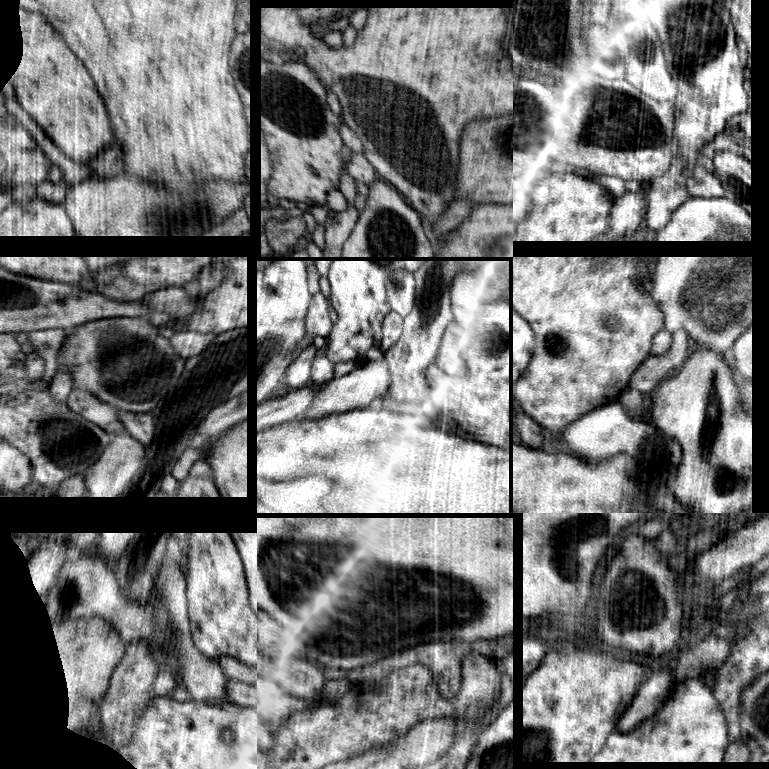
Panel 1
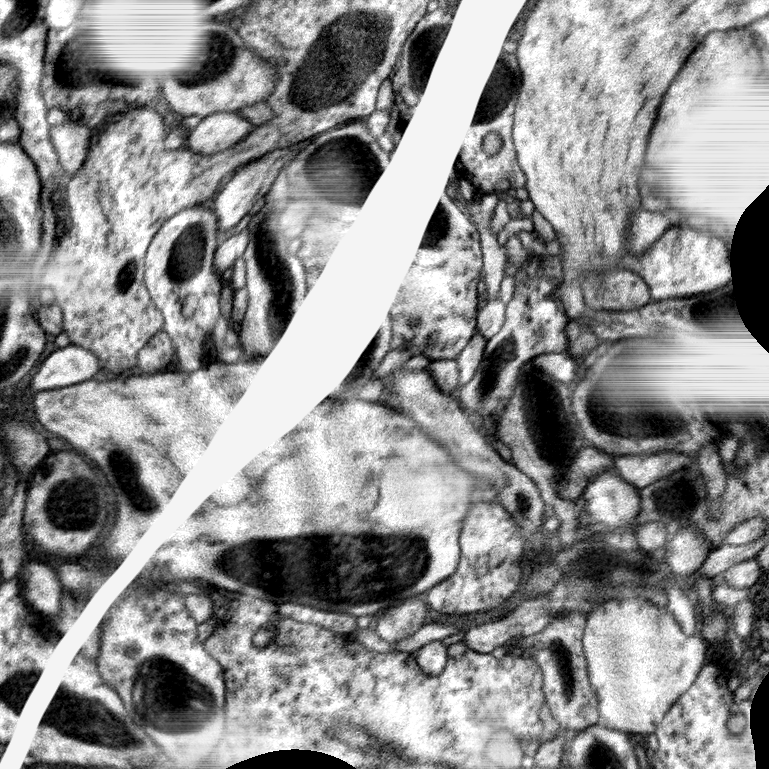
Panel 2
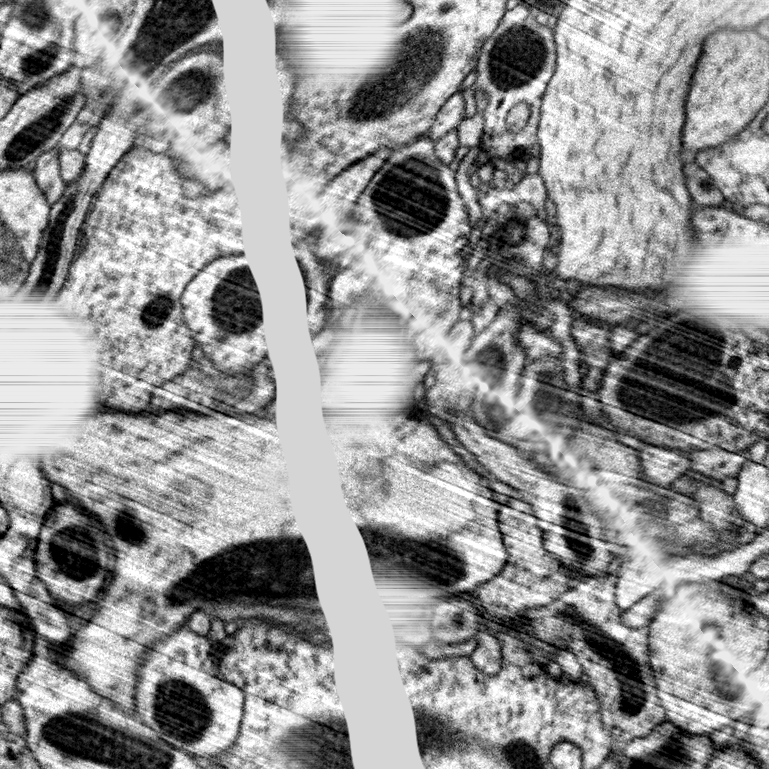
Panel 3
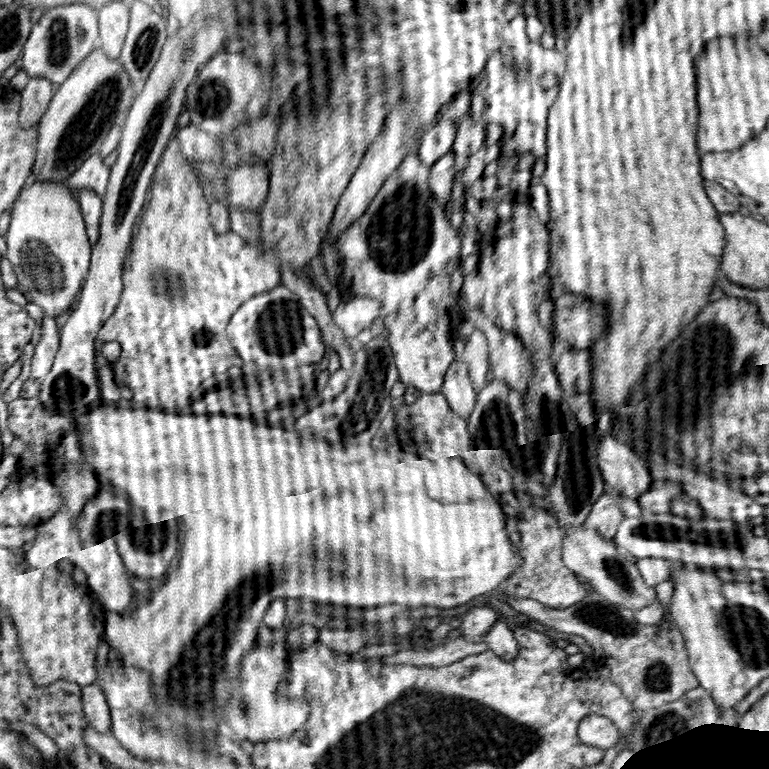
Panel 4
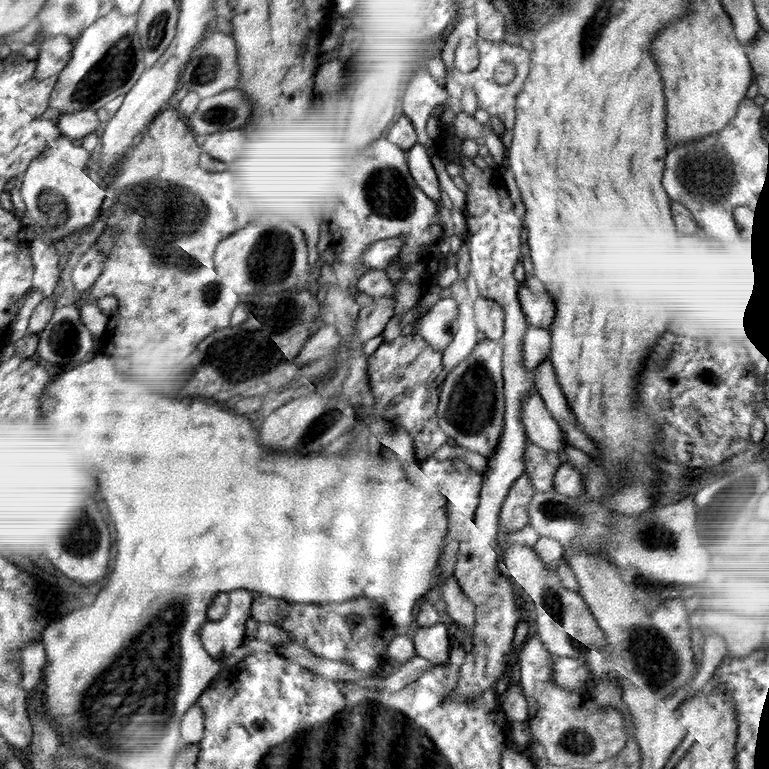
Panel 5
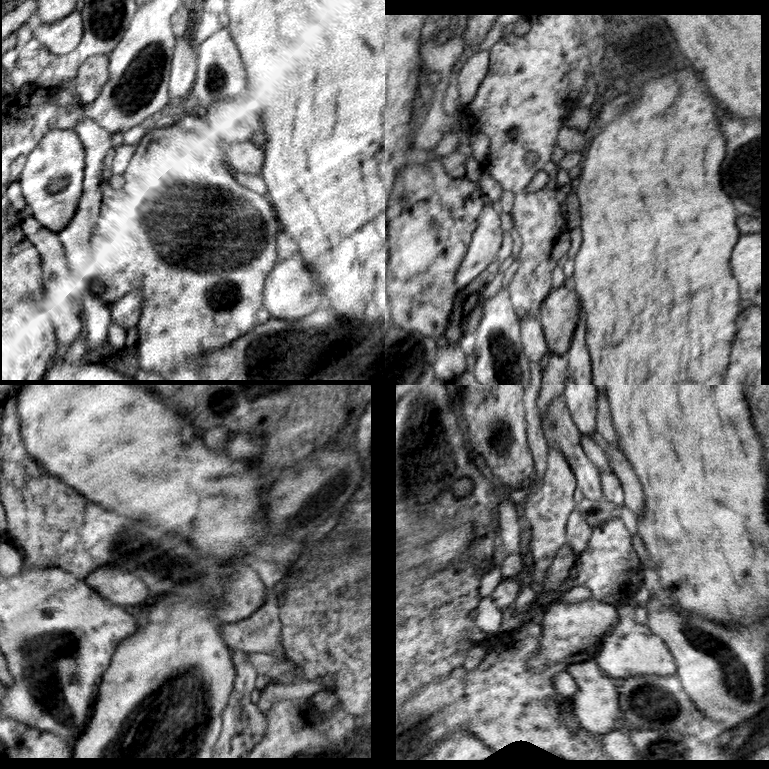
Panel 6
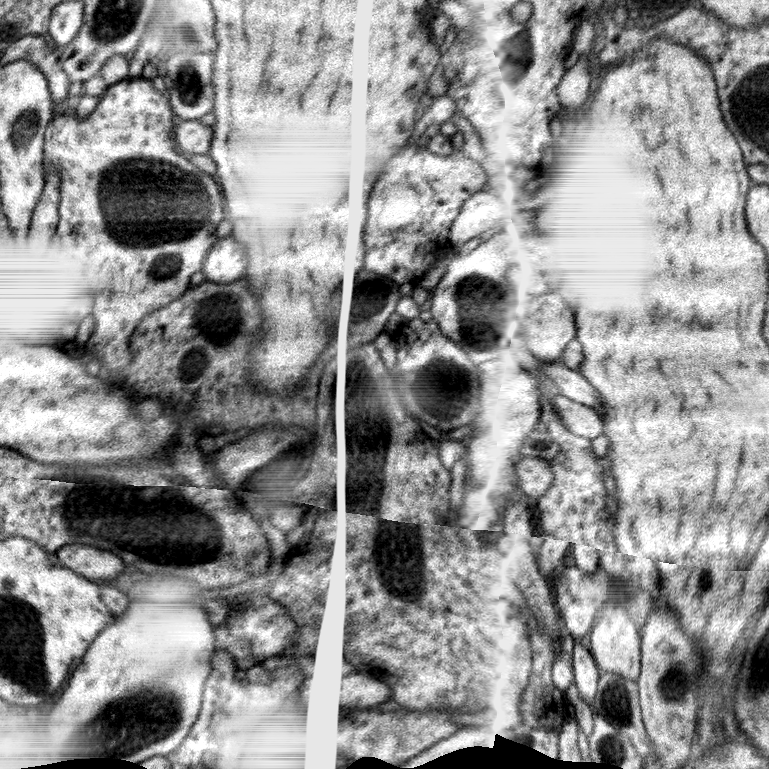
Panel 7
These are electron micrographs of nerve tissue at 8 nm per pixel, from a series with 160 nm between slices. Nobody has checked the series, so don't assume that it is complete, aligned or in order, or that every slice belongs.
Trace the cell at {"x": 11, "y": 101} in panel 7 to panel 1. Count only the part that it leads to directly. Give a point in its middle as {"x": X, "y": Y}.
{"x": 715, "y": 267}

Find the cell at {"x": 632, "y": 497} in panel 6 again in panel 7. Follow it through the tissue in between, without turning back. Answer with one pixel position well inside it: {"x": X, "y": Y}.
{"x": 571, "y": 382}

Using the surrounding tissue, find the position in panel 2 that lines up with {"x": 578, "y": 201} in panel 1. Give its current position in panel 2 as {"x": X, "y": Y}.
{"x": 121, "y": 137}

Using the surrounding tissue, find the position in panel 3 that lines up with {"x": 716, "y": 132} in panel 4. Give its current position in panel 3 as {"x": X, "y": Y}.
{"x": 712, "y": 118}

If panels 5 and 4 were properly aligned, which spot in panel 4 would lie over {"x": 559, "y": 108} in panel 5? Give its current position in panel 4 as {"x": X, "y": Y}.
{"x": 602, "y": 117}

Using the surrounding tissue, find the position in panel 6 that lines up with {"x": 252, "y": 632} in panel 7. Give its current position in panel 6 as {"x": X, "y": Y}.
{"x": 255, "y": 656}

